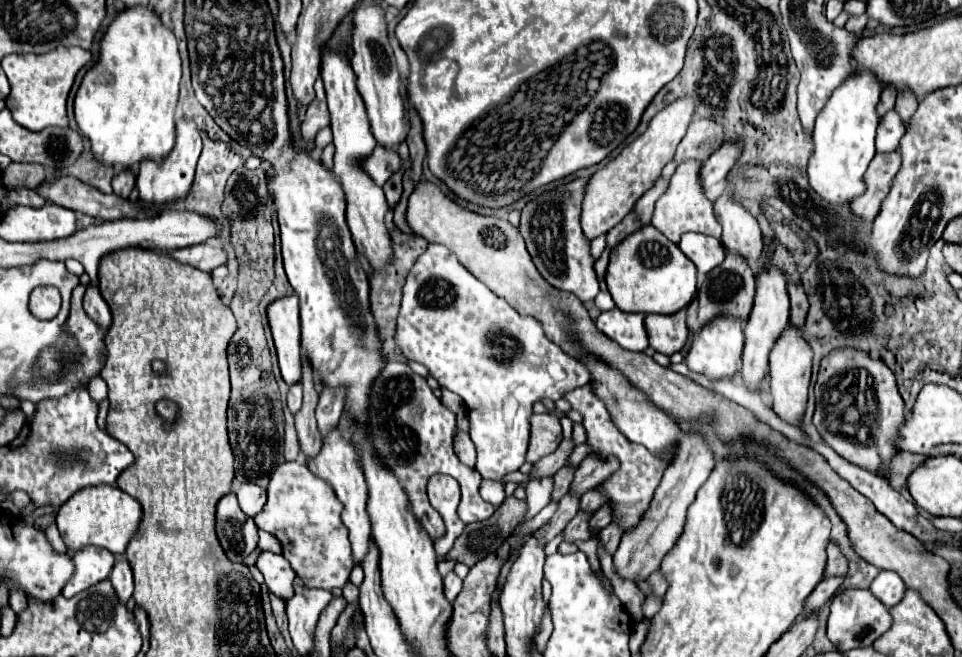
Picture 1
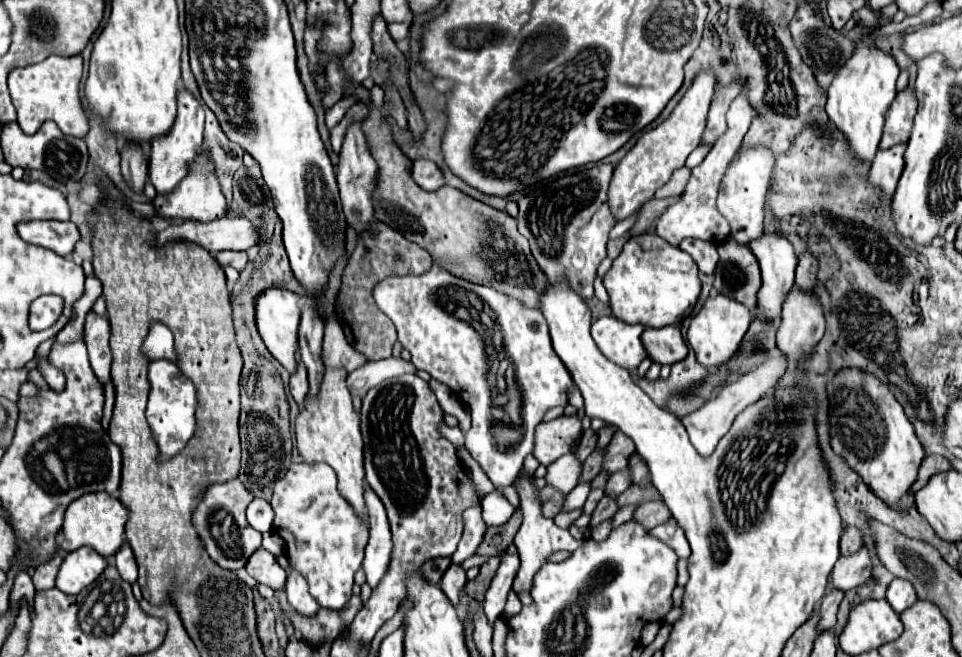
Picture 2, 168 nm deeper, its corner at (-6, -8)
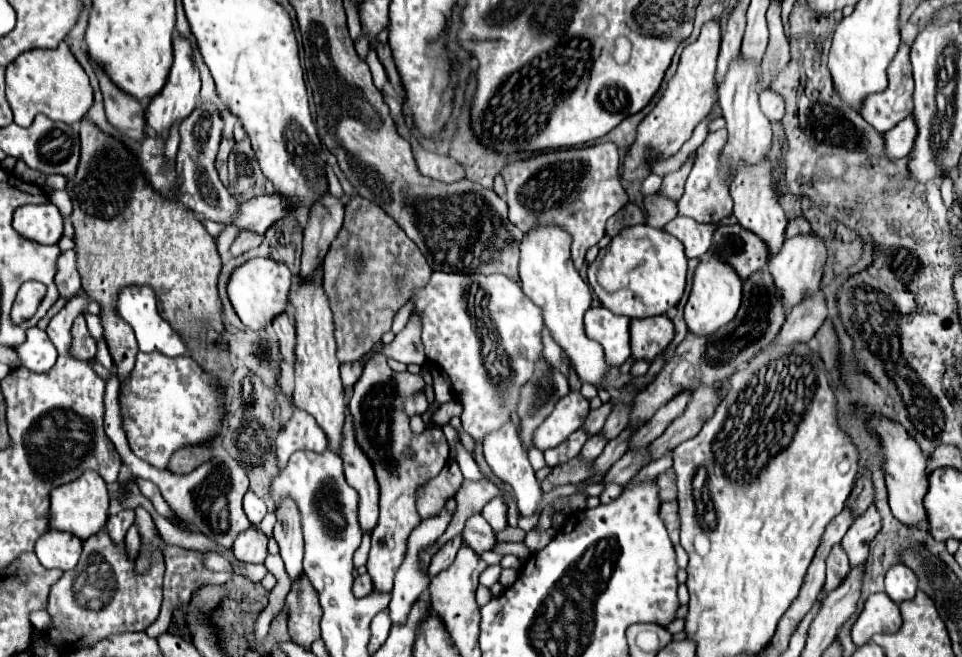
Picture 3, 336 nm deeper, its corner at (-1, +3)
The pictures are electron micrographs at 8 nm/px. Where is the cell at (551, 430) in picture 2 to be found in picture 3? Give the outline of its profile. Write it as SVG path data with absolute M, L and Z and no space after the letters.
M569 393L555 405L553 413L543 421L541 427L533 433L533 447L539 451L547 451L551 447L567 441L571 433L581 427L585 415L589 413L589 401L581 393Z

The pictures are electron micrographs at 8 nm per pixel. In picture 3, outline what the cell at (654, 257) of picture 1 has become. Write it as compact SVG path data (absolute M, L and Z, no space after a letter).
M635 225L623 229L617 237L611 239L611 243L605 249L603 263L597 271L597 287L595 293L601 299L603 307L617 315L625 315L631 319L639 317L655 317L667 313L669 307L675 307L685 291L685 277L687 277L687 257L683 253L681 241L677 241L673 235L669 235L663 229L653 229L649 225Z

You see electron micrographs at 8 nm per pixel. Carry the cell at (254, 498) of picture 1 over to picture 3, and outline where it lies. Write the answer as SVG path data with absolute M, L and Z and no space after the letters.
M251 491L245 493L245 499L243 499L243 509L245 509L245 515L249 517L251 523L261 523L261 519L265 517L267 513L267 507L265 507L265 501L259 499L257 495L253 495Z

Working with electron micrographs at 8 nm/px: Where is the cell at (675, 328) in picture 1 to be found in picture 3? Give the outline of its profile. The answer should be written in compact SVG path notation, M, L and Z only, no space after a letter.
M667 315L633 319L629 325L633 337L633 357L653 361L675 337L675 327Z

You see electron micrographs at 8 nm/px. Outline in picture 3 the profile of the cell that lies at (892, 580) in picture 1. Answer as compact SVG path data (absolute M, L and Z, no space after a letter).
M903 563L893 565L887 575L885 575L885 593L895 601L895 603L903 603L907 599L911 599L917 591L917 577L915 573L905 567Z

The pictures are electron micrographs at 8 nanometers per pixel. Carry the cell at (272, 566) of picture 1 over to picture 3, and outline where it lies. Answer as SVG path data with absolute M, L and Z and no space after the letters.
M247 529L241 533L233 545L233 553L243 563L265 563L267 557L267 537L261 531Z

